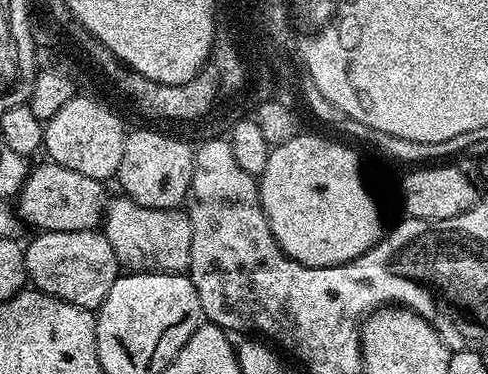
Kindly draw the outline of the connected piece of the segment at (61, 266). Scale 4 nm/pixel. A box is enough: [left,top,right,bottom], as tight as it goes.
[25,231,120,310]

